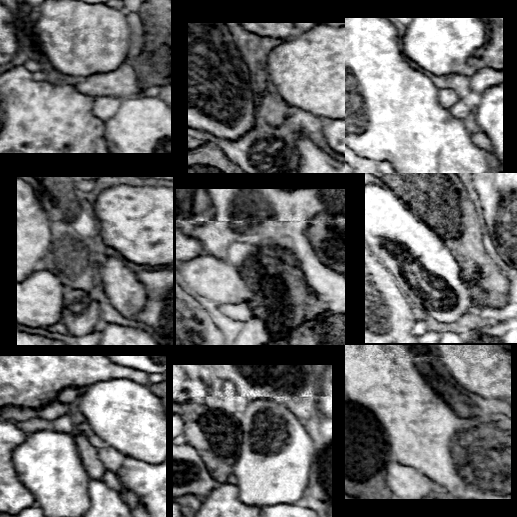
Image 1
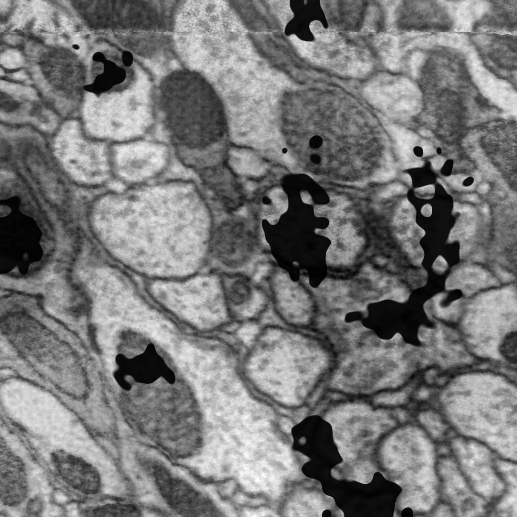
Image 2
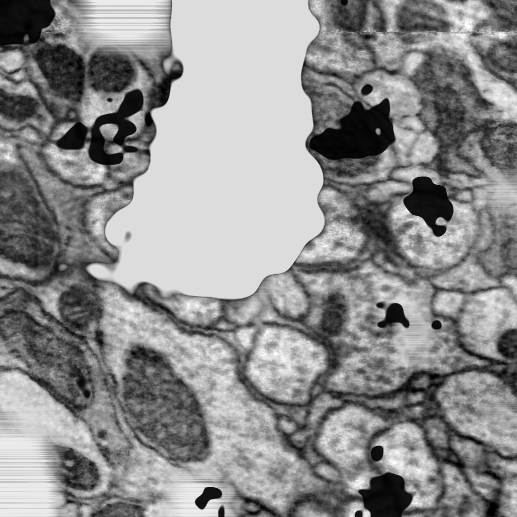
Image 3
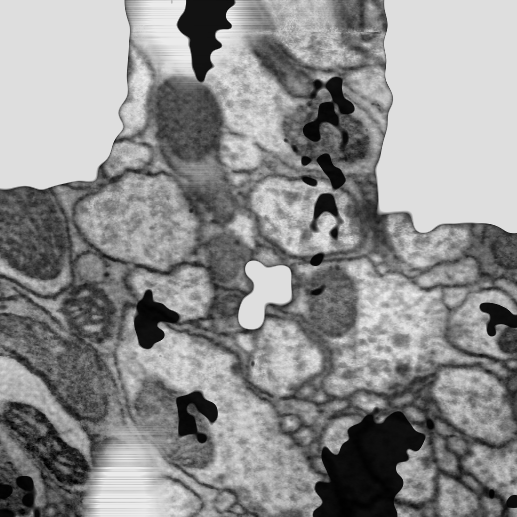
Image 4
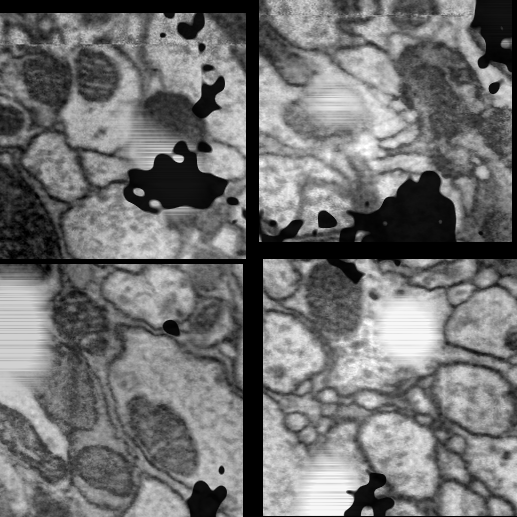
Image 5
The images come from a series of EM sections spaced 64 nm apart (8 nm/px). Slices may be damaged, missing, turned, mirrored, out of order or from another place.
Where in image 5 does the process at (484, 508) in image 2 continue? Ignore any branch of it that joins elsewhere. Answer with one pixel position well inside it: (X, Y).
(467, 511)

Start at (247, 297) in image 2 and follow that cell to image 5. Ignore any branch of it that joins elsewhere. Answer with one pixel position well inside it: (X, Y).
(213, 321)

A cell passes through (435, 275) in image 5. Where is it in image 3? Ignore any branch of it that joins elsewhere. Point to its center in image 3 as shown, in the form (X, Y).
(471, 275)

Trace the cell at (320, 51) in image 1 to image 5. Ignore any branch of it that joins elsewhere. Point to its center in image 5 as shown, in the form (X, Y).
(124, 228)

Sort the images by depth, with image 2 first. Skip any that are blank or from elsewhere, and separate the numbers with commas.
2, 3, 1, 4, 5

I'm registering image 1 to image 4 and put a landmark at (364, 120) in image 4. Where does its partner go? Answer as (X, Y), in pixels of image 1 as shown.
(194, 309)

